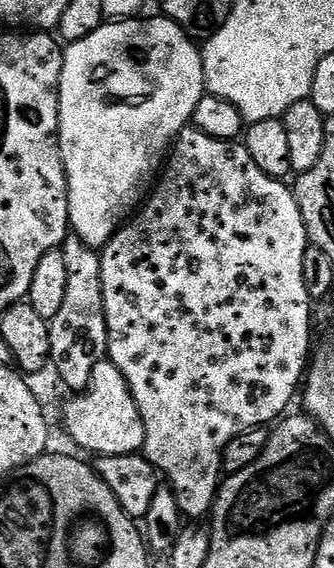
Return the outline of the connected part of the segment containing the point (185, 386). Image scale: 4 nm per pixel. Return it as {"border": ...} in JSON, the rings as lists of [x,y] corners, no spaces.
{"border":[[[189,125],[176,136],[167,156],[166,166],[154,190],[147,196],[146,202],[102,248],[100,264],[104,316],[108,330],[107,358],[126,377],[130,393],[138,405],[138,413],[144,426],[142,454],[151,461],[152,466],[163,478],[164,475],[168,478],[165,479],[167,486],[176,494],[178,509],[185,520],[203,520],[215,505],[216,493],[220,490],[222,482],[226,445],[230,445],[230,441],[234,441],[236,435],[246,433],[250,429],[275,424],[289,410],[287,407],[291,405],[292,398],[295,395],[297,398],[301,390],[302,380],[310,362],[310,352],[314,347],[314,342],[312,343],[314,301],[310,293],[306,293],[306,277],[302,275],[302,257],[309,245],[308,230],[304,224],[302,209],[296,200],[295,190],[285,180],[262,173],[262,169],[254,165],[254,157],[250,157],[243,142],[212,139],[197,127]]]}

